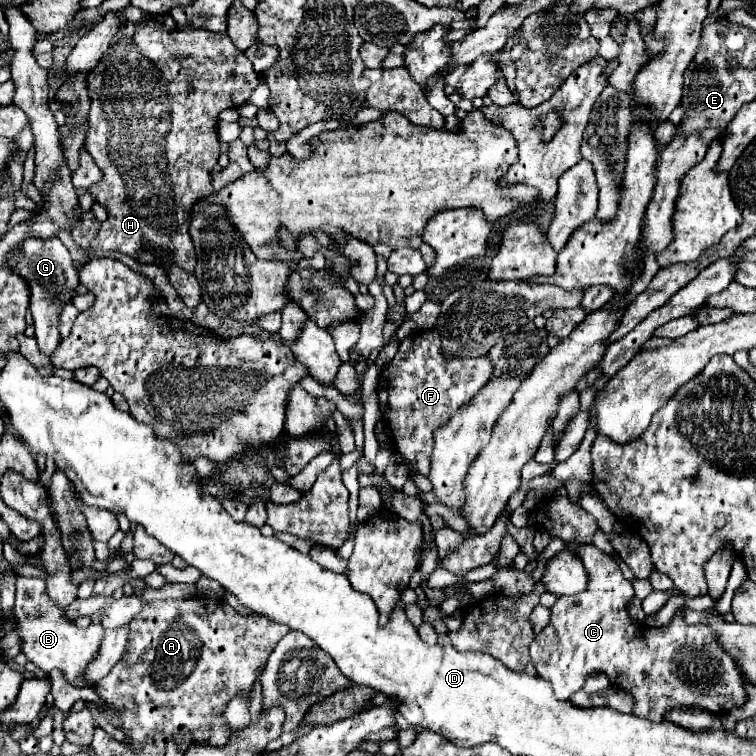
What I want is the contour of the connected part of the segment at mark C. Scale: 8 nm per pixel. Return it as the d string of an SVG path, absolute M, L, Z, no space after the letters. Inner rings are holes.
M580 544L580 552L576 554L588 572L588 588L576 596L560 596L550 608L552 616L548 626L544 626L530 644L532 664L536 666L538 676L554 686L558 700L568 700L568 688L580 690L587 677L598 672L606 674L612 684L618 684L622 690L630 692L636 700L636 708L640 712L646 710L646 718L650 720L662 720L662 714L670 708L678 708L678 704L696 704L698 708L714 714L724 714L746 704L746 688L738 666L728 654L722 652L714 640L714 632L708 626L688 626L680 612L676 612L674 620L666 628L650 628L638 622L634 624L626 610L630 602L630 582L622 576L614 558L598 550L594 544Z

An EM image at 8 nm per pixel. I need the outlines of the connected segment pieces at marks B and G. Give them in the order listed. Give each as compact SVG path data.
M16 576L14 620L18 622L18 636L22 638L22 652L30 662L34 662L46 674L60 670L70 684L76 688L86 688L80 676L84 676L84 668L88 668L100 650L100 640L104 638L104 628L100 624L90 624L86 630L76 628L74 622L68 620L66 610L48 600L44 580L26 576Z
M26 238L22 240L20 248L24 248L24 256L20 258L20 264L12 264L24 280L28 280L30 288L30 312L34 316L34 328L36 328L36 342L40 352L44 352L48 358L54 356L54 350L60 344L60 332L58 332L58 314L72 296L70 292L78 286L78 272L72 266L72 258L68 248L58 238Z

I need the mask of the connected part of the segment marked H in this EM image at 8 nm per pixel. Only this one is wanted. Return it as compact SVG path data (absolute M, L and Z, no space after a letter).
M138 22L118 28L100 64L88 72L92 104L84 146L104 172L104 178L90 192L108 210L108 220L102 222L92 242L94 250L116 250L130 258L138 258L138 252L146 250L158 256L158 266L178 266L194 272L196 254L188 226L194 202L212 192L210 176L220 156L216 118L224 108L244 104L258 82L252 62L236 50L226 34L206 30L168 32L162 22Z

